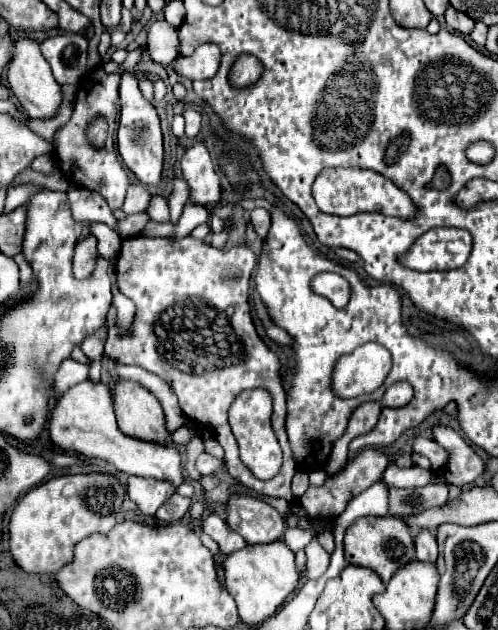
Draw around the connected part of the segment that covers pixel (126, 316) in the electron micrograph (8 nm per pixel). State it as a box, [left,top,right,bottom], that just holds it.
[113,288,135,334]

